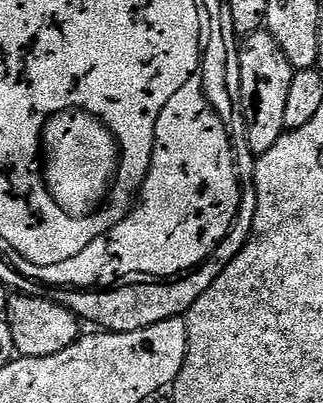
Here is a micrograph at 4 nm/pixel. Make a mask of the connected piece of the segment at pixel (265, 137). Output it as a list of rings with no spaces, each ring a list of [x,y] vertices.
[[[265,30],[252,36],[242,37],[238,45],[240,62],[240,104],[244,114],[243,131],[247,148],[256,157],[265,154],[277,143],[285,131],[285,101],[289,95],[289,82],[293,82],[296,71],[281,46]]]

